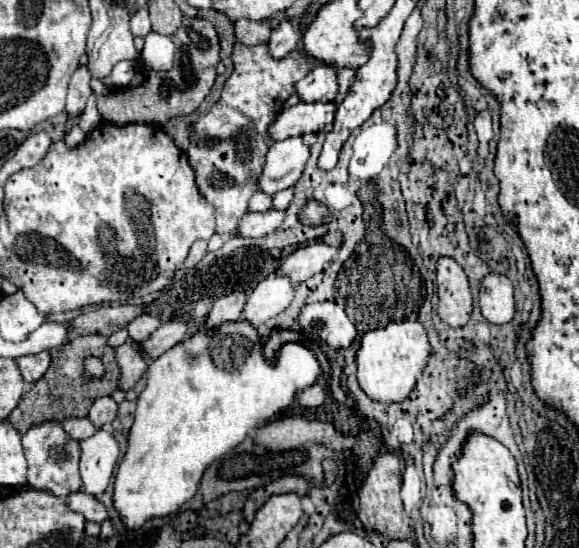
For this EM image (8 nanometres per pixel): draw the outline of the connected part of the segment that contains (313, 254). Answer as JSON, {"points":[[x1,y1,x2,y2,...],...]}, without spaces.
{"points":[[310,243,306,247,300,247,298,251,294,251,292,255,288,255,280,267,278,267,278,275,288,277,292,283,302,283,306,279,310,279,316,273,322,273,324,267,332,261,332,257,336,255,338,249,326,245,326,243]]}

